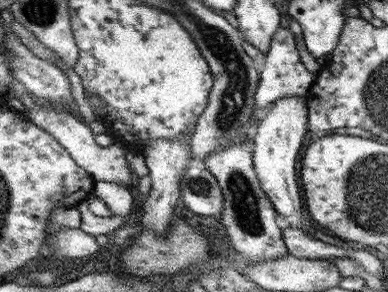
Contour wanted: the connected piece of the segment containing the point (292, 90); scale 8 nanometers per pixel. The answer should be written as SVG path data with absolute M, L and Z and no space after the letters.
M283 27L281 30L277 30L272 38L271 48L267 52L267 61L270 68L260 73L261 82L256 93L259 115L275 101L280 101L281 98L287 98L287 96L305 97L316 78L314 74L304 68L295 43L295 37L289 28Z

